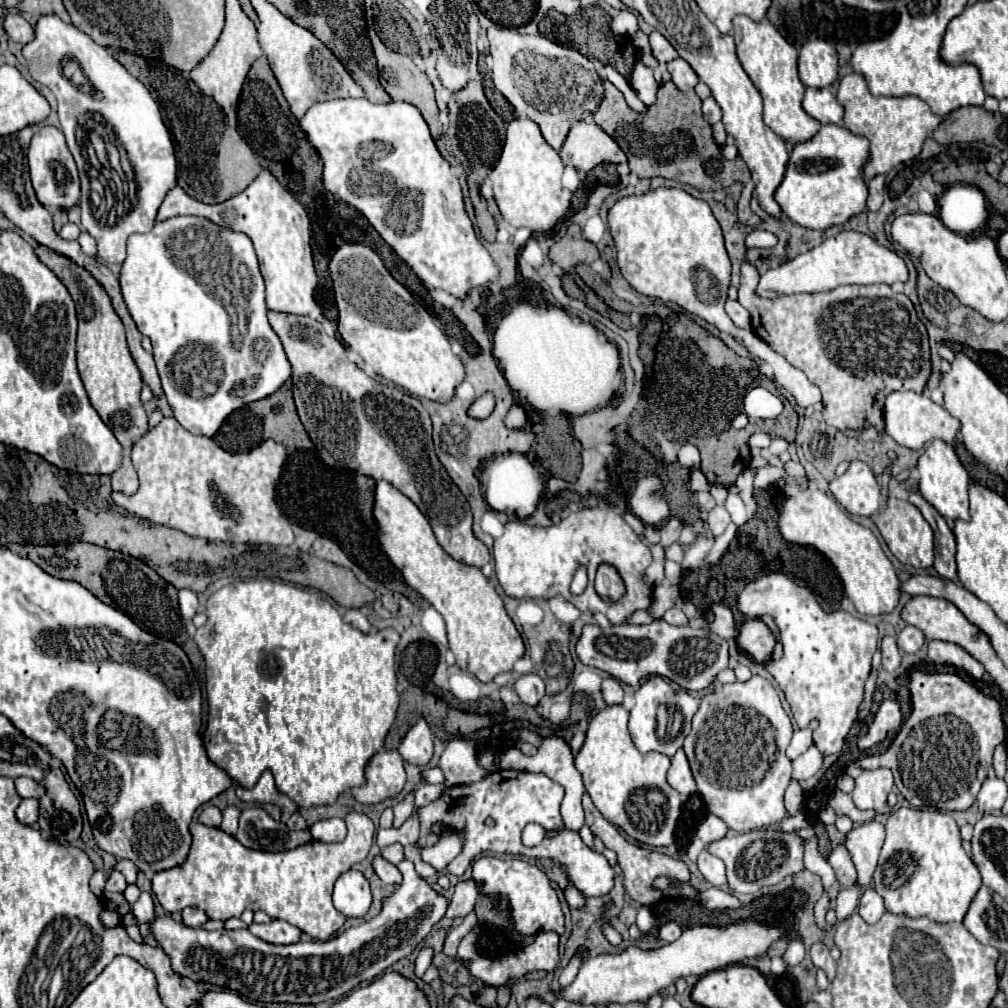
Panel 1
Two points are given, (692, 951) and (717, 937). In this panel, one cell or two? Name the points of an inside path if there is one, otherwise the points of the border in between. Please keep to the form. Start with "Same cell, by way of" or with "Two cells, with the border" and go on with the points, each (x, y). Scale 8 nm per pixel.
Same cell, by way of (709, 950)

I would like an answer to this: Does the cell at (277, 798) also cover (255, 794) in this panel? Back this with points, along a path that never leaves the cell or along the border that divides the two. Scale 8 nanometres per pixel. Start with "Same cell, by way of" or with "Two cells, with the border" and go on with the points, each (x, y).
Same cell, by way of (266, 797)

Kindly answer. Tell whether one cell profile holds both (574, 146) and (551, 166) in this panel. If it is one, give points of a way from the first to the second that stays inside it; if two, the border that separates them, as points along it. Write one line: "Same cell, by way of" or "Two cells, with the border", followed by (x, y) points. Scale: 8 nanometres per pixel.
Two cells, with the border (560, 153), (561, 160), (564, 162), (565, 165), (563, 176), (564, 186), (568, 190), (571, 190), (573, 193)

